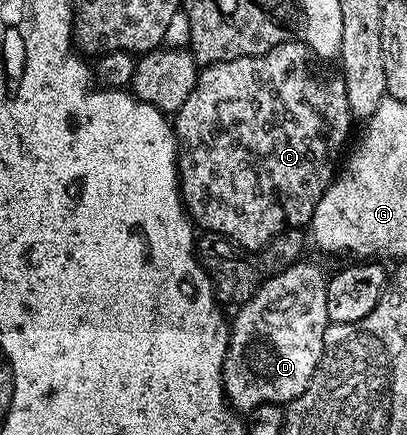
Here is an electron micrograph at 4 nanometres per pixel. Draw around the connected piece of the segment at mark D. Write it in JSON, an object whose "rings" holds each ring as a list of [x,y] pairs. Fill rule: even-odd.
{"rings":[[[302,261],[294,263],[293,266],[288,267],[283,273],[278,275],[270,275],[268,279],[262,283],[259,288],[247,302],[240,304],[236,308],[237,316],[232,316],[231,326],[229,329],[229,348],[227,349],[227,357],[223,365],[223,385],[225,386],[225,397],[230,404],[238,412],[247,413],[251,409],[255,409],[264,403],[280,403],[288,405],[295,397],[299,397],[307,389],[307,385],[311,381],[311,377],[317,371],[317,366],[321,360],[323,353],[323,333],[329,327],[330,321],[327,317],[327,289],[325,288],[327,282],[326,272],[321,272],[319,268],[313,263]]]}

